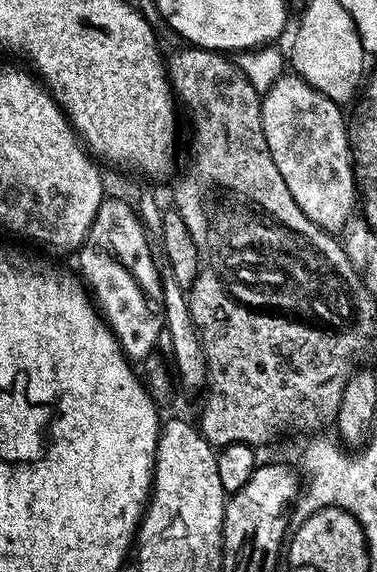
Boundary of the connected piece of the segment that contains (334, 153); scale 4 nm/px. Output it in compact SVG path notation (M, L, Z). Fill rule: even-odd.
M286 74L269 87L261 97L261 117L263 118L263 138L267 138L267 146L279 174L283 174L283 182L287 182L287 190L291 190L291 198L299 205L299 210L315 222L322 230L330 234L341 234L345 225L354 219L353 207L359 204L357 174L353 162L351 132L345 128L345 116L342 105L331 98L319 94L296 74Z

